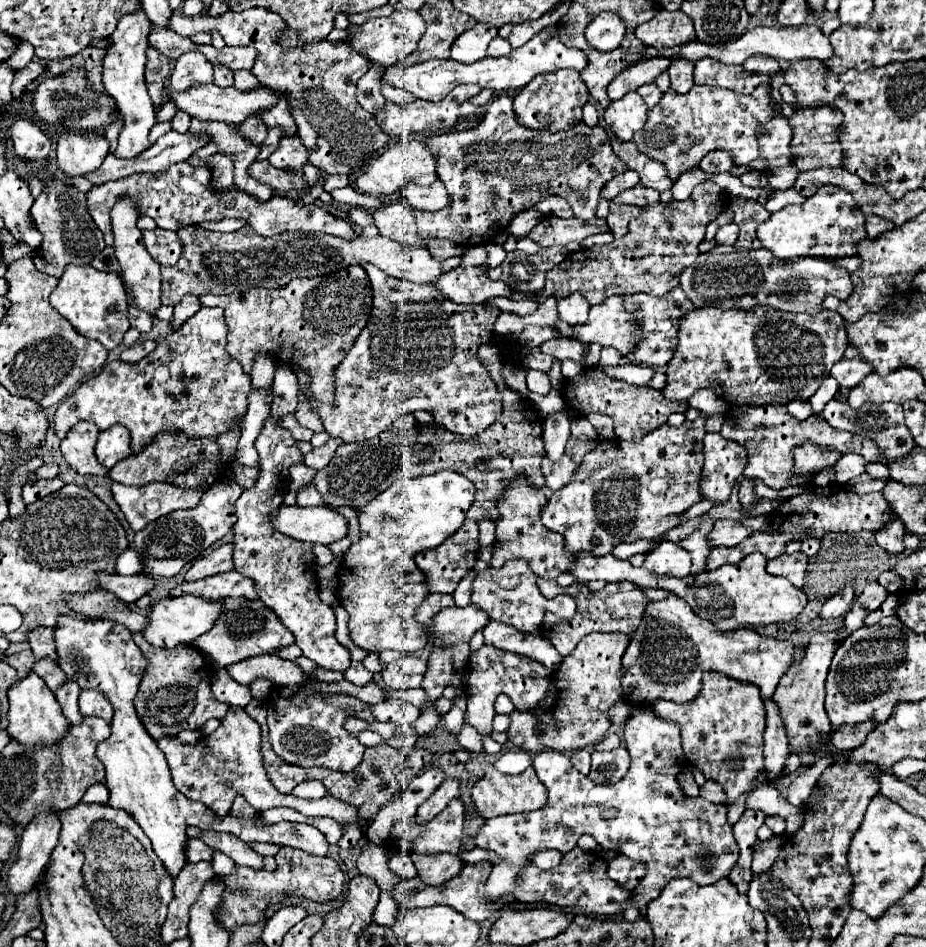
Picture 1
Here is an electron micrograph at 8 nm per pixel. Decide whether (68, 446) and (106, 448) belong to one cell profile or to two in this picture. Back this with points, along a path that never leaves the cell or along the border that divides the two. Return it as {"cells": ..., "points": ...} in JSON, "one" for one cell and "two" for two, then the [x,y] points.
{"cells":"two","points":[[101,431],[99,433],[98,441],[95,447],[96,458],[100,461],[100,464],[103,464],[106,468],[110,469]]}

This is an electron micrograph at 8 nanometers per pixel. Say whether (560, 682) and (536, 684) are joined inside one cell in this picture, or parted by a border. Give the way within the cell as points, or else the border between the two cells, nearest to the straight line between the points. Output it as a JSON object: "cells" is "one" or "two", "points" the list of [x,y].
{"cells":"two","points":[[515,709],[527,712],[537,708],[540,702],[547,696],[550,678],[553,676],[553,673]]}

